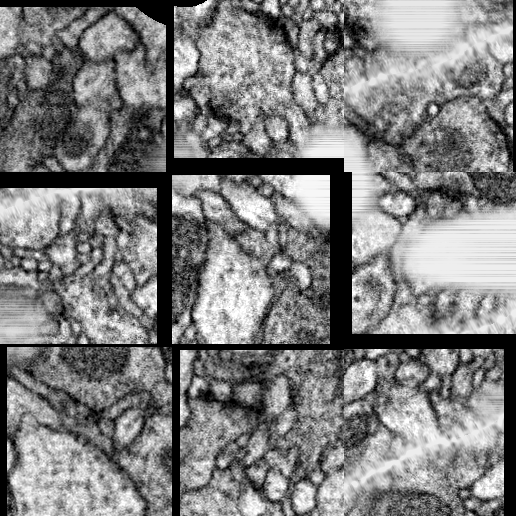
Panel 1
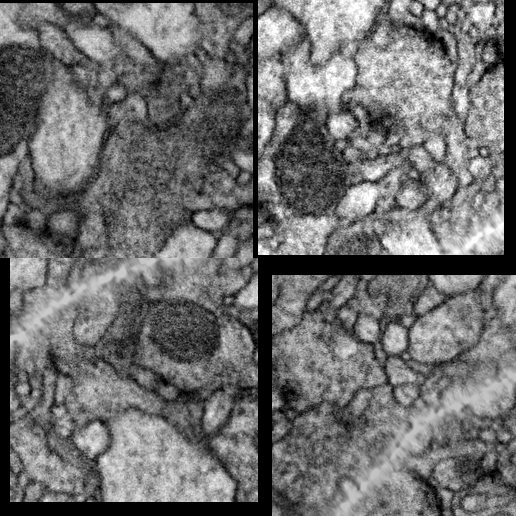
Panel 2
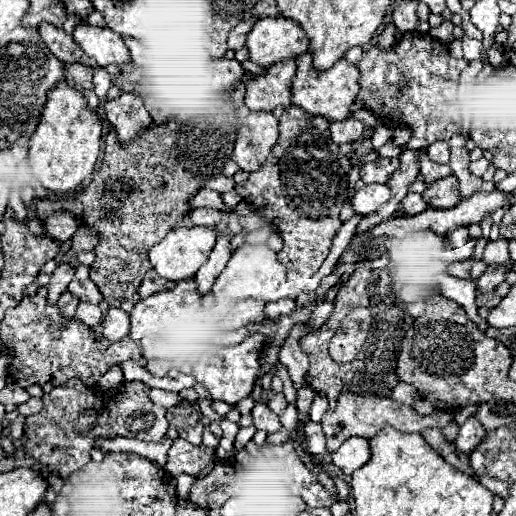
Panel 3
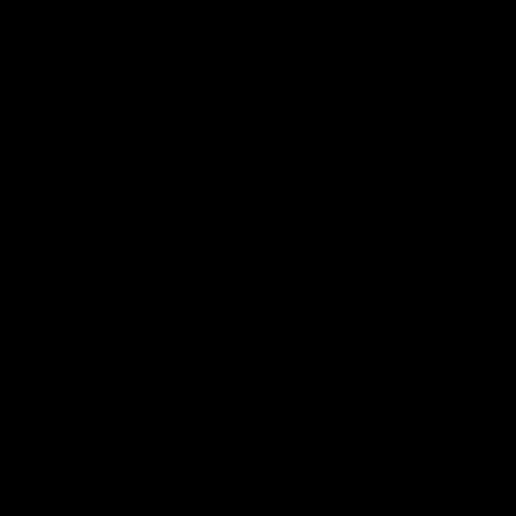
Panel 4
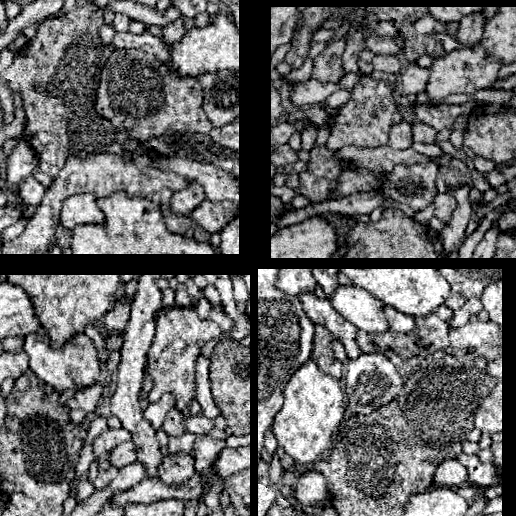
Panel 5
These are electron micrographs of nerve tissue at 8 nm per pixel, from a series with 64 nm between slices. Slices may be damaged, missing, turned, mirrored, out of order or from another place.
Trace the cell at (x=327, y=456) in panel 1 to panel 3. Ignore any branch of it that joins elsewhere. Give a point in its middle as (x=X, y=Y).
(x=152, y=284)

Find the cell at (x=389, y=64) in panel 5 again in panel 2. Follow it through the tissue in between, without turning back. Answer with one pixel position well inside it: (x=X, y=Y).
(x=368, y=328)

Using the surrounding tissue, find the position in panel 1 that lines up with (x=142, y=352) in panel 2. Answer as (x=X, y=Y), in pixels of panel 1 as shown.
(x=52, y=371)

